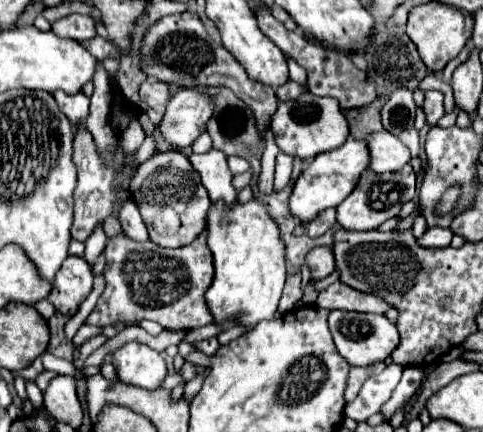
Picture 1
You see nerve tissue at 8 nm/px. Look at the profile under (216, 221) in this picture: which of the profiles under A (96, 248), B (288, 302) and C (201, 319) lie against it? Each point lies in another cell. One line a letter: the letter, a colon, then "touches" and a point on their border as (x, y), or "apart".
A: apart
B: touches (281, 294)
C: touches (212, 275)

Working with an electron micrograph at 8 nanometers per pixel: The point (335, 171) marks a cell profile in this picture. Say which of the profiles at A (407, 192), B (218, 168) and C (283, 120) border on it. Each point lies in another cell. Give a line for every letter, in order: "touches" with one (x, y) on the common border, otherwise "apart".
A: touches (354, 187)
B: apart
C: touches (327, 151)

